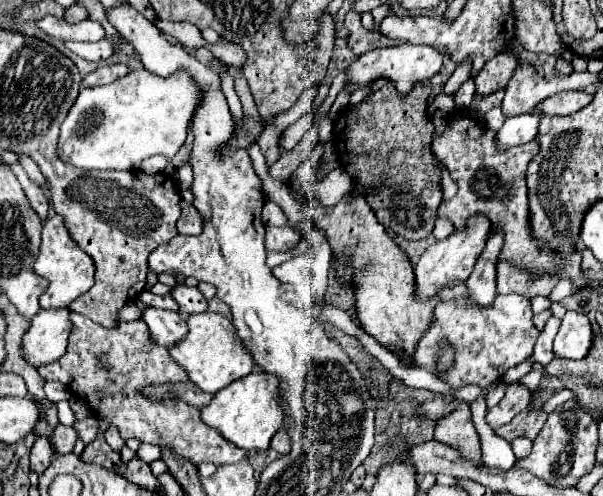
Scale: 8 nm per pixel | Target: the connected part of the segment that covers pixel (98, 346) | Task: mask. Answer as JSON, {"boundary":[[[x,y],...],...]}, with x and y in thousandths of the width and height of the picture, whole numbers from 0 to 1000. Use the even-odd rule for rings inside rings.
{"boundary":[[[124,629],[116,631],[116,645],[124,661],[114,677],[109,714],[100,722],[100,730],[63,742],[63,750],[73,766],[96,766],[109,774],[123,798],[149,810],[149,823],[163,839],[169,839],[179,855],[196,859],[206,887],[229,883],[242,895],[279,895],[289,911],[299,911],[299,919],[318,927],[322,935],[352,931],[368,940],[425,915],[405,911],[388,895],[381,899],[362,871],[338,863],[338,855],[332,855],[328,823],[299,815],[295,806],[265,806],[252,815],[252,806],[232,794],[232,782],[245,774],[312,766],[308,750],[279,726],[275,702],[252,694],[245,673],[249,665],[235,645],[202,649],[182,665]]]}

